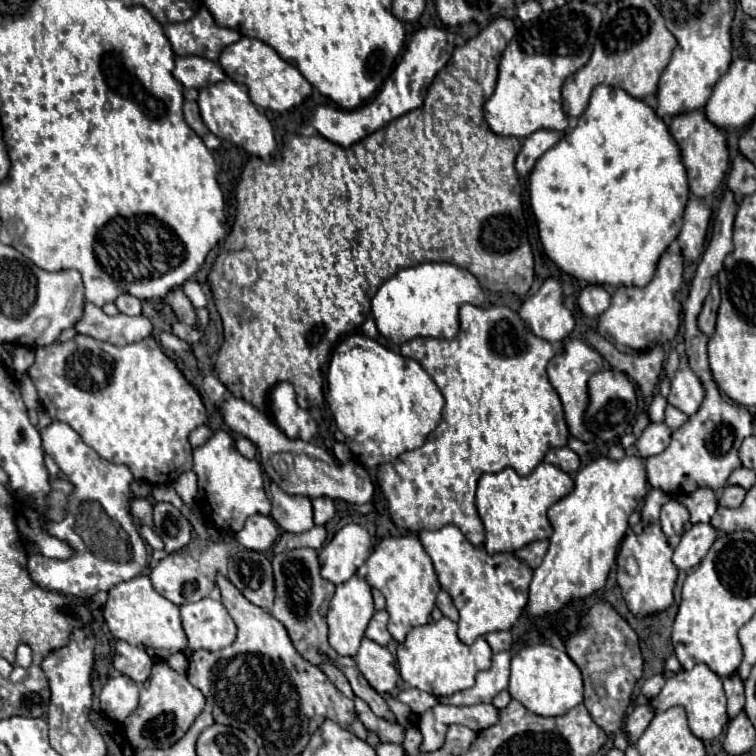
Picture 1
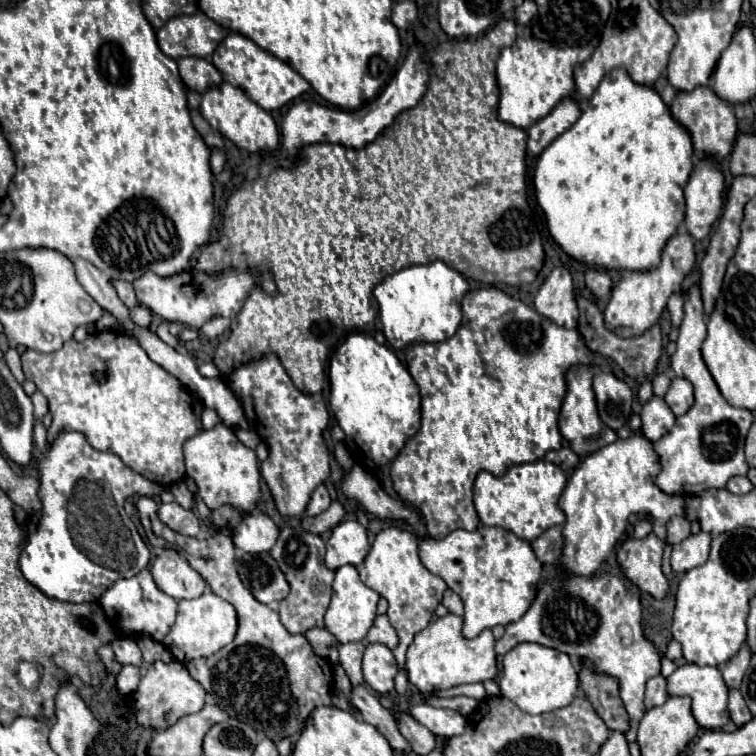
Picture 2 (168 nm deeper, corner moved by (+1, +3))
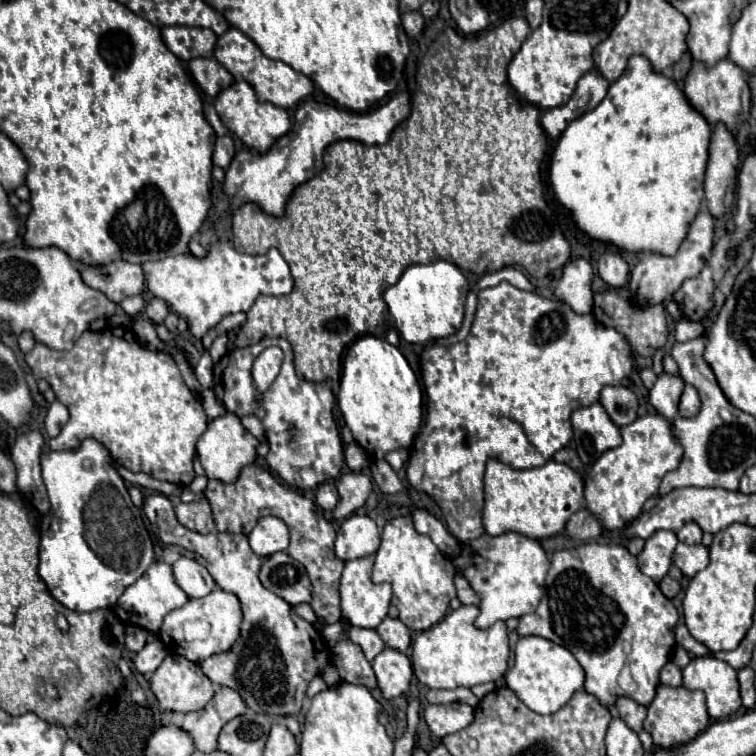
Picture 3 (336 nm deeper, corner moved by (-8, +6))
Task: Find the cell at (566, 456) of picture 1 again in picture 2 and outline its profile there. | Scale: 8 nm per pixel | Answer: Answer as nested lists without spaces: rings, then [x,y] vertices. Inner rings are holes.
[[[562,447],[558,451],[548,451],[546,453],[546,461],[556,463],[560,469],[564,469],[566,473],[572,473],[576,469],[576,465],[580,463],[578,455],[570,449],[570,447]]]

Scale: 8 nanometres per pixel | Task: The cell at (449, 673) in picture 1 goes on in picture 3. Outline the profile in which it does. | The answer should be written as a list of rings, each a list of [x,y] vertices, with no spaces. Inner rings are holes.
[[[459,606],[441,622],[421,632],[413,642],[413,672],[427,688],[471,688],[483,682],[495,682],[509,668],[509,636],[503,620],[487,630],[479,630],[473,622],[479,616],[477,606]]]

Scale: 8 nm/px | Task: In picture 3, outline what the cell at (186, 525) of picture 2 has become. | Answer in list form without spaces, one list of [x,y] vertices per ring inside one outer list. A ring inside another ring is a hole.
[[[207,502],[201,504],[179,504],[175,508],[177,512],[177,520],[193,530],[193,532],[199,532],[199,534],[209,534],[209,532],[215,532],[215,522],[213,522],[213,514],[211,514],[211,508]]]

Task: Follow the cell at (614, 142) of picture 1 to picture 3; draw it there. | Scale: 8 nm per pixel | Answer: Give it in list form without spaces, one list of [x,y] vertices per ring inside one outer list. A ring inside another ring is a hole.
[[[631,56],[625,72],[619,76],[619,80],[615,80],[611,84],[609,92],[601,100],[601,104],[595,110],[591,110],[591,112],[579,116],[577,120],[573,120],[567,126],[567,130],[561,134],[561,138],[555,146],[553,158],[551,158],[551,172],[549,172],[551,186],[553,186],[553,192],[555,192],[557,200],[573,212],[573,220],[577,222],[577,226],[583,232],[587,232],[591,238],[611,242],[611,244],[615,244],[619,248],[625,248],[629,252],[657,252],[657,254],[673,256],[677,252],[681,240],[687,236],[689,224],[693,222],[693,218],[697,216],[697,212],[701,208],[703,180],[705,180],[705,168],[707,168],[707,158],[709,158],[709,140],[711,140],[709,122],[689,104],[689,100],[685,98],[683,90],[679,90],[675,80],[663,76],[661,72],[655,72],[645,56]]]

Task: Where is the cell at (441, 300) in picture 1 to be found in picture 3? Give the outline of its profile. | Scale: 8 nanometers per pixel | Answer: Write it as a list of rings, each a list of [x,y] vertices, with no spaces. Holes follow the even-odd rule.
[[[435,260],[429,264],[413,264],[405,268],[397,284],[387,288],[385,302],[401,338],[411,344],[425,344],[451,336],[461,328],[467,290],[467,280],[457,266],[445,260]]]

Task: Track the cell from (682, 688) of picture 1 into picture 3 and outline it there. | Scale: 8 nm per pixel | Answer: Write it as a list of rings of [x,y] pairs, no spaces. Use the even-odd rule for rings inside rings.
[[[711,654],[693,658],[683,668],[683,686],[705,692],[707,712],[715,720],[729,718],[741,708],[737,670]]]

